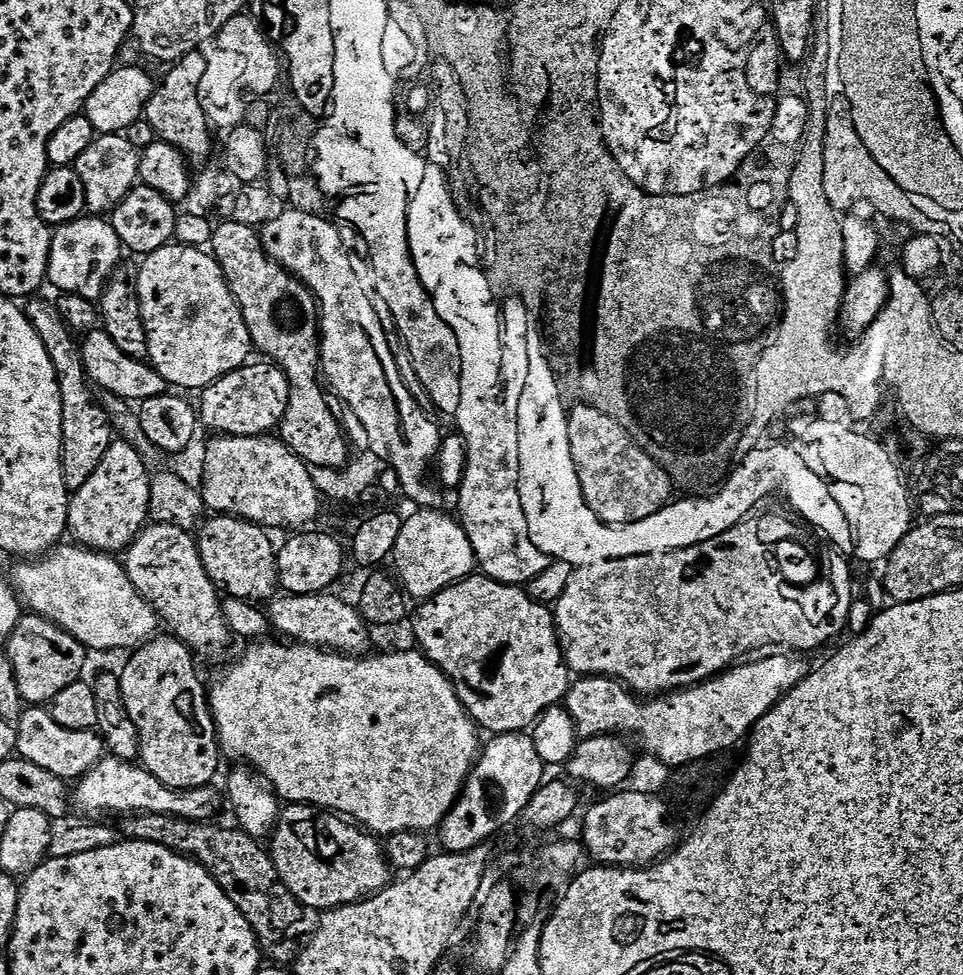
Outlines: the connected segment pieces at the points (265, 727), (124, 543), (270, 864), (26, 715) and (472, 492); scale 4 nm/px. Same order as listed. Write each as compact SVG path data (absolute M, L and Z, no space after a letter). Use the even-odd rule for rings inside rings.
M272 638L249 643L248 649L241 654L240 661L233 668L226 669L213 684L210 684L212 720L216 723L216 738L220 742L221 753L227 759L229 756L230 759L236 760L232 762L243 762L249 769L263 776L281 801L289 804L313 804L316 808L337 813L381 837L386 838L402 830L428 834L431 833L431 828L432 831L439 829L446 814L463 792L464 783L468 781L468 776L482 751L482 740L476 737L476 723L468 717L468 712L462 706L454 686L448 681L448 676L434 667L419 650L370 656L371 654L345 654L325 650L323 647L312 647L309 644L282 643L284 644L275 644Z
M114 442L106 450L98 470L86 478L86 486L71 493L68 532L75 543L94 552L123 553L149 523L152 476L149 465L134 446Z
M142 812L125 815L121 820L124 821L118 824L118 832L123 839L154 842L174 850L179 856L197 860L212 875L214 882L222 886L226 898L238 906L265 949L274 947L299 922L302 905L282 882L271 855L265 854L265 845L263 848L257 837L240 831L236 826L219 828L216 822L183 820L180 816L166 814ZM244 852L253 852L256 856L244 860Z
M28 706L21 711L20 719L15 721L16 752L19 759L34 762L42 770L50 770L65 782L76 782L84 777L100 760L106 756L104 740L93 730L66 730L54 722L51 711L44 706Z
M484 388L484 392L462 392L462 410L454 418L460 423L459 435L464 437L468 448L468 461L464 467L464 477L458 489L460 495L460 512L458 519L470 538L470 546L476 555L479 571L491 580L500 584L527 586L537 578L550 563L550 557L542 554L538 546L530 538L530 530L523 513L522 498L519 497L519 432L518 416L512 412L496 412L496 404L492 404L492 396L496 396L493 388Z

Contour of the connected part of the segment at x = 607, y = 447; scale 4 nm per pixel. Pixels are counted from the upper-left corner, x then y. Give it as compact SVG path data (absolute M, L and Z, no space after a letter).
M577 404L568 413L568 437L570 438L570 454L574 458L574 470L578 474L578 482L582 486L582 494L584 501L590 506L593 516L605 526L611 524L632 524L631 526L639 526L643 520L648 520L650 514L658 514L658 510L662 510L673 499L674 481L668 472L657 460L650 454L646 454L644 449L632 439L632 435L613 416L606 415L602 410L591 408L588 404Z

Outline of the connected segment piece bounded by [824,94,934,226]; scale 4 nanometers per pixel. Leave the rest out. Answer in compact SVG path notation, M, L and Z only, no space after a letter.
M836 94L828 101L828 113L826 114L826 194L832 192L856 192L856 196L872 196L876 204L880 204L880 214L889 221L895 217L903 217L904 220L920 222L924 226L934 226L930 220L926 220L922 214L918 214L912 208L912 197L904 195L902 186L874 162L874 154L866 150L866 142L858 138L858 126L854 126L854 114L850 102L842 94Z

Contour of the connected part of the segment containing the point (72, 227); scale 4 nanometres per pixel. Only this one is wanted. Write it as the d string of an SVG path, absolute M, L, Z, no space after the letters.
M85 214L79 220L61 224L52 233L47 283L61 293L81 296L93 302L103 296L108 280L122 263L122 245L114 226L107 219Z

